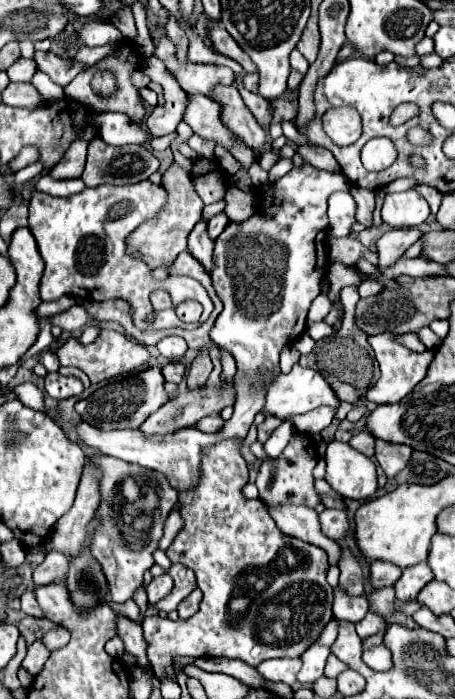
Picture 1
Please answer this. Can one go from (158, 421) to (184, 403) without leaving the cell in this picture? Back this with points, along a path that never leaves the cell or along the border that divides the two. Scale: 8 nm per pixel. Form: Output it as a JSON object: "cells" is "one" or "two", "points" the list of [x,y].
{"cells":"one","points":[[170,411]]}

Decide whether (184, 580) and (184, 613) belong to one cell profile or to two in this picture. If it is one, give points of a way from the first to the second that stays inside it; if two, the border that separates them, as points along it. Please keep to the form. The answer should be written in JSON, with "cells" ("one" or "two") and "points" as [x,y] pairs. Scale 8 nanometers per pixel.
{"cells":"two","points":[[177,609],[177,606],[186,597],[190,596],[191,593],[198,587]]}

